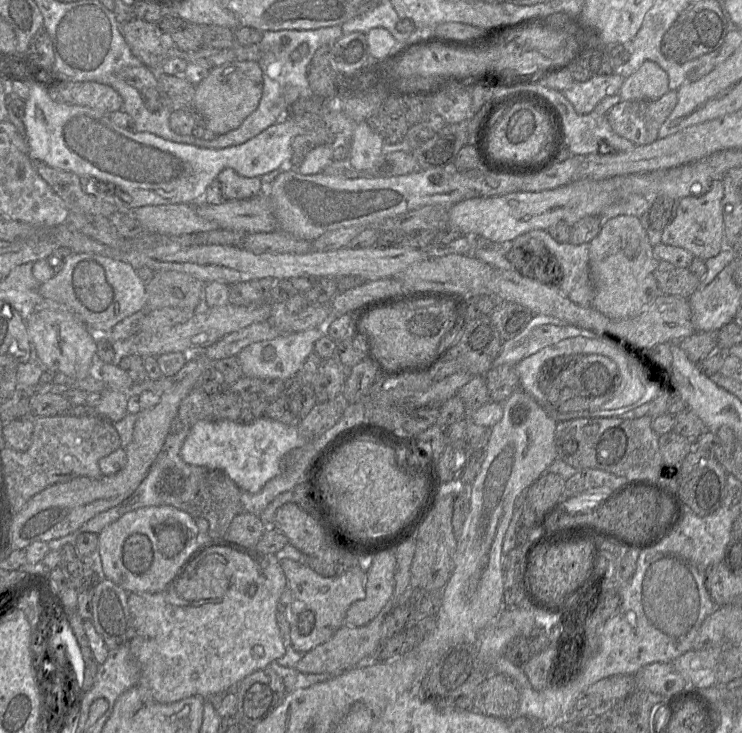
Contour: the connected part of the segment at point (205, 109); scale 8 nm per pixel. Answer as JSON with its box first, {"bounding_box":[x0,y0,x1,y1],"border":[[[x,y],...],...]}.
{"bounding_box":[192,61,263,135],"border":[[[232,61],[210,69],[209,74],[195,86],[192,110],[203,119],[203,127],[217,135],[236,129],[258,106],[263,92],[263,73],[255,61]]]}

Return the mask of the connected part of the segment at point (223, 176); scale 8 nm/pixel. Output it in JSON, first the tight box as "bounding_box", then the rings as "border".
{"bounding_box":[218,168,262,200],"border":[[[231,168],[223,169],[218,179],[226,200],[250,199],[262,192],[260,177],[247,178]]]}

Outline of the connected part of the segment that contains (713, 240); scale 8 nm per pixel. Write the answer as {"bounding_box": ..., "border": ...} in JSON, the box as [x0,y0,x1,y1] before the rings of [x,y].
{"bounding_box":[661,180,726,261],"border":[[[717,180],[703,196],[680,199],[674,219],[661,231],[662,243],[683,248],[704,261],[717,256],[726,247],[722,214],[723,196],[723,182]]]}

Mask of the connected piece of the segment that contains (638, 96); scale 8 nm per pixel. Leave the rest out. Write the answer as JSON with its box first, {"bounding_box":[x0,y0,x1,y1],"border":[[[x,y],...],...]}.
{"bounding_box":[618,60,669,101],"border":[[[647,60],[624,79],[618,94],[623,101],[655,101],[669,91],[668,74],[656,62]]]}

